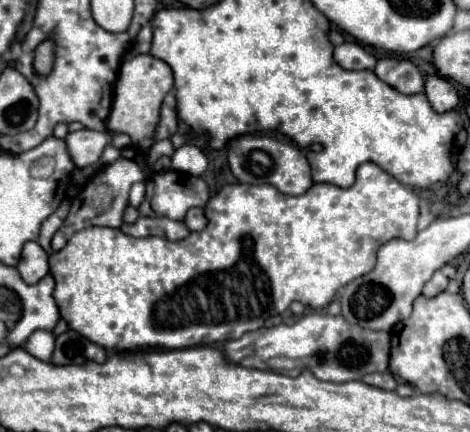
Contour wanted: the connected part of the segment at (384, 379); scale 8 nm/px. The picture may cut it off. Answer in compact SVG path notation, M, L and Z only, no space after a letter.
M374 372L368 374L368 384L376 386L376 388L384 388L384 390L396 390L396 380L390 372Z

